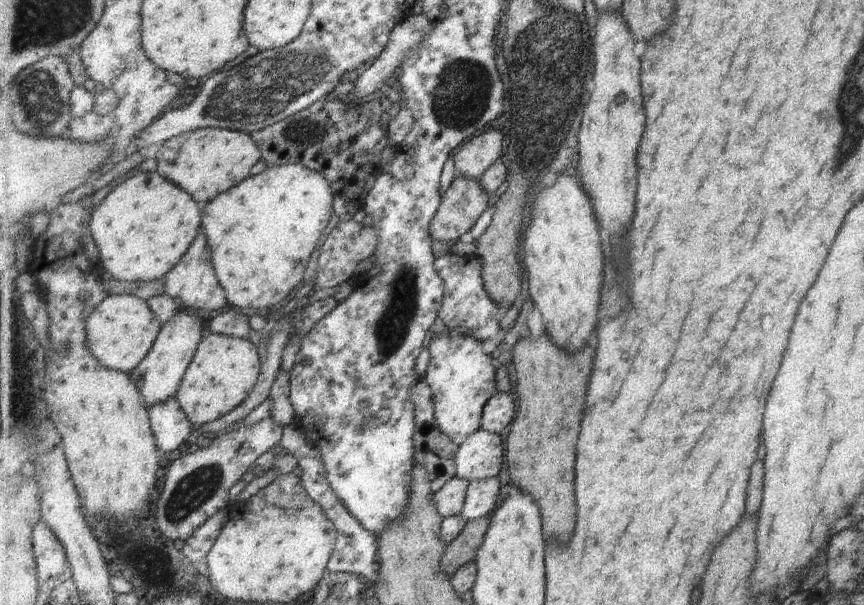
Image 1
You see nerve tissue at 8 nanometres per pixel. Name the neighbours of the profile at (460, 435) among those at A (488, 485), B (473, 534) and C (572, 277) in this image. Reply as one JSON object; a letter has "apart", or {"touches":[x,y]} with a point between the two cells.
{"A":"apart","B":"apart","C":"apart"}

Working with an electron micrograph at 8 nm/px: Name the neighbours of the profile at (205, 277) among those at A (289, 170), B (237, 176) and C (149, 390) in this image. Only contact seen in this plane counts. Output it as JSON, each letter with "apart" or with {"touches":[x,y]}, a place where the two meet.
{"A":{"touches":[214,267]},"B":"apart","C":{"touches":[191,312]}}

